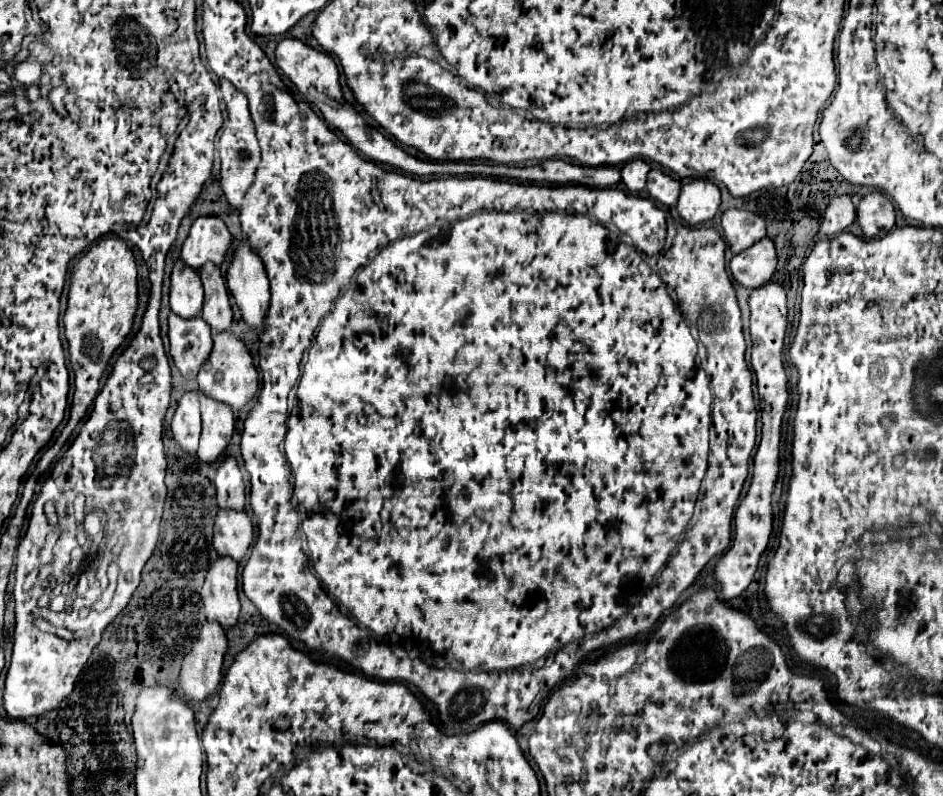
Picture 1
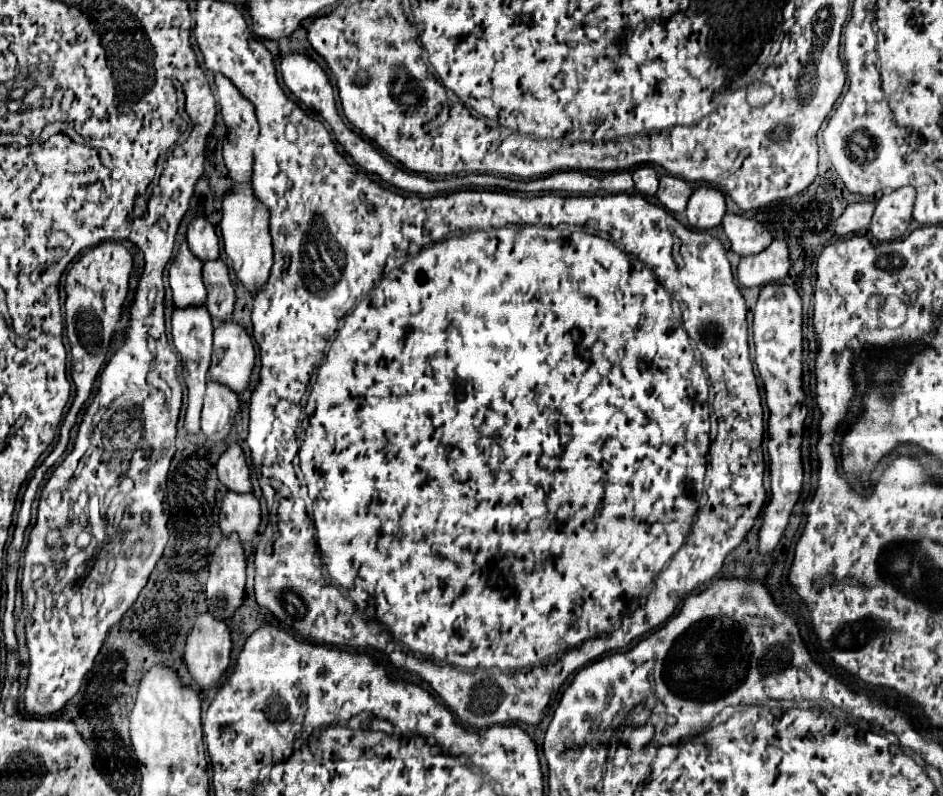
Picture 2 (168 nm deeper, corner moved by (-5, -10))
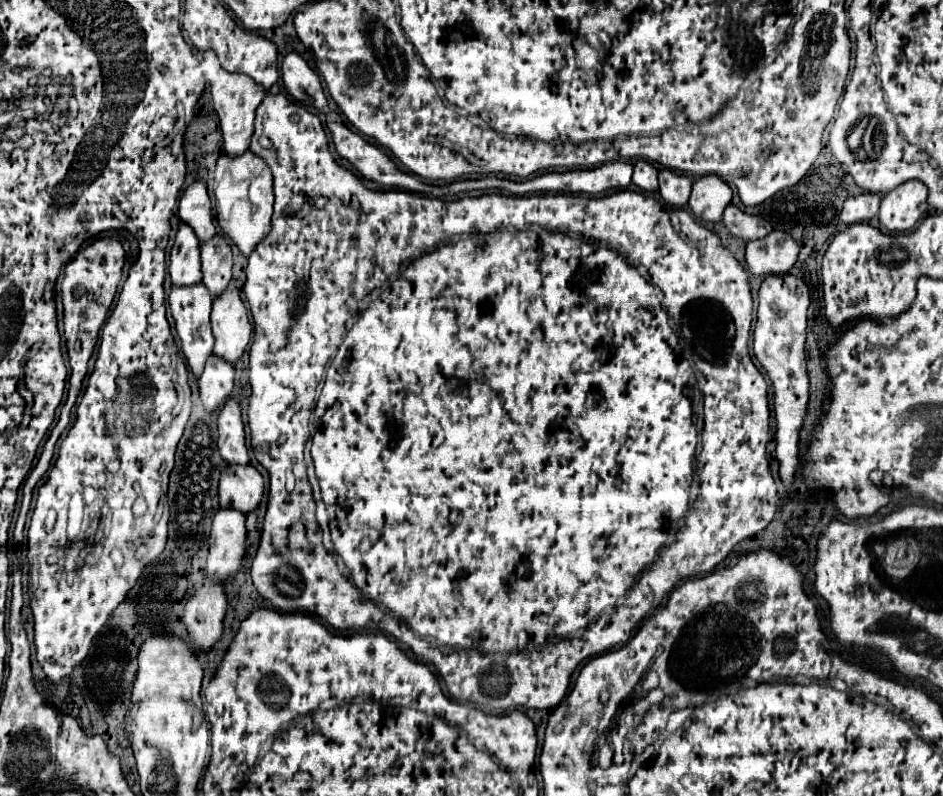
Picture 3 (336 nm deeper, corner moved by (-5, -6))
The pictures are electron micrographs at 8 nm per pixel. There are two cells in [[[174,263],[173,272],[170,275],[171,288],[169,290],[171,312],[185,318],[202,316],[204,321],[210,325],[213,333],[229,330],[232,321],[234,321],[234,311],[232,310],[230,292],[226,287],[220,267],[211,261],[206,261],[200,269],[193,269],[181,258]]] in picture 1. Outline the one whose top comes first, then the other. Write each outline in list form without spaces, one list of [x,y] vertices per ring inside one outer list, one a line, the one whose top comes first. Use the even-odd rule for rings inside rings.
[[[181,258],[174,263],[169,290],[171,312],[185,318],[196,317],[202,311],[204,300],[204,288],[198,269],[190,268]]]
[[[206,261],[198,272],[204,288],[200,316],[210,325],[213,333],[229,330],[234,321],[234,311],[220,267],[211,261]]]

